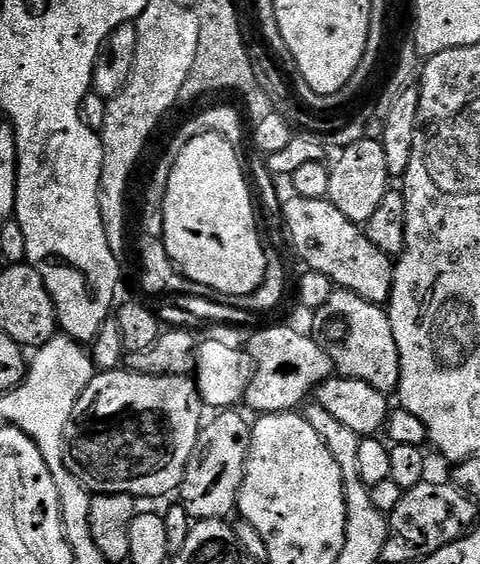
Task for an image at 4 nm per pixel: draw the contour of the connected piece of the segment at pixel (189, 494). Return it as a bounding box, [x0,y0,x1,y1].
[178,410,253,521]

